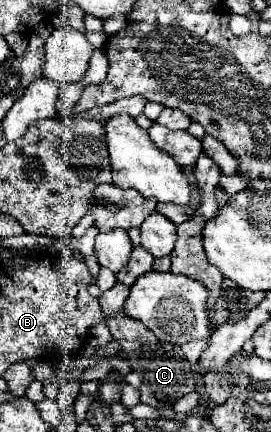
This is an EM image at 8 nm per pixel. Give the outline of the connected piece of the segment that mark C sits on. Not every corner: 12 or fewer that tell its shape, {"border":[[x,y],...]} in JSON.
{"border":[[130,286],[100,296],[114,340],[140,374],[142,404],[194,392],[200,370],[180,346],[122,314]]}

